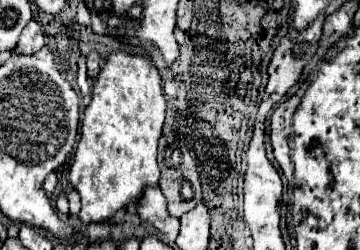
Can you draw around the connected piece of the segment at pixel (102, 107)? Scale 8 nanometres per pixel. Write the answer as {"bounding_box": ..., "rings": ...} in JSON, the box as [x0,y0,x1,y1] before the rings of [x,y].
{"bounding_box":[69,51,167,223],"rings":[[[123,51],[111,53],[107,63],[103,65],[99,77],[93,83],[93,99],[91,105],[83,113],[81,123],[81,141],[77,145],[69,181],[81,195],[81,223],[103,223],[113,219],[121,209],[139,203],[145,187],[159,185],[159,165],[157,165],[157,145],[163,135],[167,105],[161,91],[161,75],[145,55],[129,55]]]}

